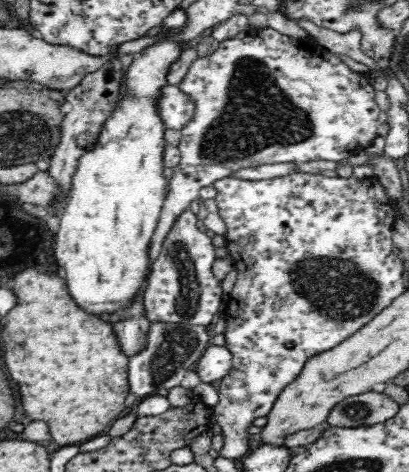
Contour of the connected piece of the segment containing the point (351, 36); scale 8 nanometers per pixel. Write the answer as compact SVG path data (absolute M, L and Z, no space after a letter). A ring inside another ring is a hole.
M302 21L299 23L302 29L307 30L310 36L314 36L317 42L330 53L346 55L354 61L362 62L371 70L384 67L384 65L370 59L364 51L360 49L361 33L358 30L349 31L348 33L338 33L330 29L317 27L312 23Z

